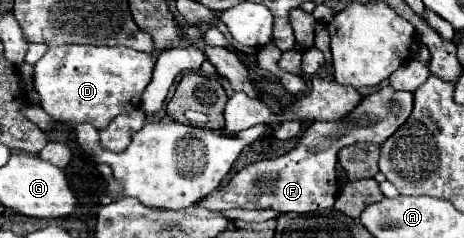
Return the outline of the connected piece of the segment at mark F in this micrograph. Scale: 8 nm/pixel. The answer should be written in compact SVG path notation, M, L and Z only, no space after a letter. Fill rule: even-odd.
M382 87L380 91L374 91L366 97L362 97L362 101L342 119L338 121L314 121L306 133L300 137L298 145L276 159L264 159L252 165L246 165L242 171L238 171L232 181L228 183L228 187L224 189L216 189L210 197L206 197L202 203L202 207L206 209L214 209L214 211L226 211L226 209L274 209L280 213L314 213L322 210L332 209L334 201L338 195L339 182L336 179L336 161L338 161L338 151L346 145L358 143L358 141L368 141L368 143L384 143L398 127L402 127L408 117L412 113L412 93L410 91L396 91L394 87Z

